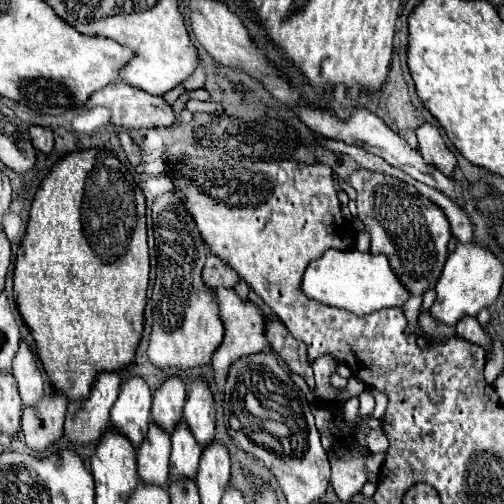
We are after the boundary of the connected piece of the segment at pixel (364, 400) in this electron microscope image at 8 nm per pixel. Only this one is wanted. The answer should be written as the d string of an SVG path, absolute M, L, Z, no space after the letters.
M362 392L360 396L360 416L370 416L372 414L372 410L374 410L374 398L372 398L372 394L370 392Z

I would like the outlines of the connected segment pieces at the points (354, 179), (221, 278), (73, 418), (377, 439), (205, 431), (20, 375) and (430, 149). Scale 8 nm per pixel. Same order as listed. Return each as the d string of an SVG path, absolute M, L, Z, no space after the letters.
M358 168L350 174L350 184L358 194L358 216L364 222L364 228L372 234L370 252L388 256L396 276L410 290L410 294L426 292L428 282L438 280L448 258L448 242L452 232L444 212L432 200L422 196L412 184L396 176Z
M208 254L206 266L202 270L202 278L204 278L206 286L210 286L210 288L236 286L240 282L240 276L224 260L220 260L214 254Z
M100 372L86 400L70 402L64 436L70 444L96 444L110 422L110 408L120 392L120 372Z
M382 428L372 430L372 432L368 434L366 440L368 440L368 448L370 448L370 452L386 452L386 448L388 448L388 440L386 440Z
M198 378L190 386L188 400L184 404L184 418L202 448L214 440L214 416L216 408L212 390L204 378Z
M20 338L20 348L18 348L18 352L14 356L14 364L12 364L12 374L18 380L22 402L26 406L34 406L44 394L44 380L42 380L42 372L38 368L36 356L24 338Z
M424 122L418 126L416 134L418 134L418 144L420 144L418 148L420 148L420 154L424 156L424 160L436 164L436 168L440 172L444 172L446 176L454 176L456 156L444 144L444 138L440 136L438 128Z

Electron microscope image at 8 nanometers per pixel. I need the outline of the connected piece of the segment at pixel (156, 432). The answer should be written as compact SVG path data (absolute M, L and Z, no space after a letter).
M150 420L148 436L138 446L138 474L146 484L166 486L170 460L170 434Z

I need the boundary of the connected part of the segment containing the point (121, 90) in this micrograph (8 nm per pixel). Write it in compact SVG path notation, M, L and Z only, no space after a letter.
M120 80L116 84L108 84L106 88L98 90L86 102L86 108L92 108L92 106L106 106L106 108L110 108L110 122L114 126L122 126L122 128L150 128L154 124L168 128L176 120L172 104L168 104L162 96L152 96L148 92L142 92L142 90L134 88L132 84L126 84L124 80Z

